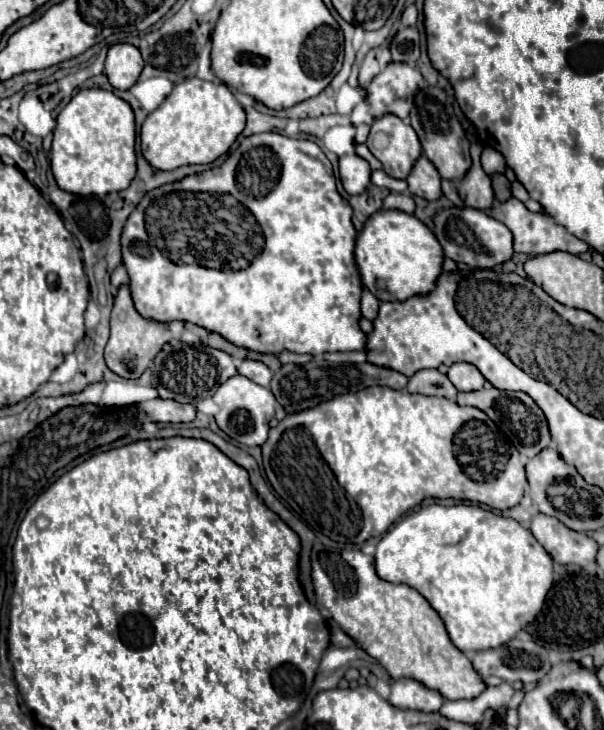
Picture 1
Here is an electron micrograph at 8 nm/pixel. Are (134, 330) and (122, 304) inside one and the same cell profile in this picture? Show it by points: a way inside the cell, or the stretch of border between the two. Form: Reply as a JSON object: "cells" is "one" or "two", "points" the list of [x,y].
{"cells":"one","points":[[130,317]]}

